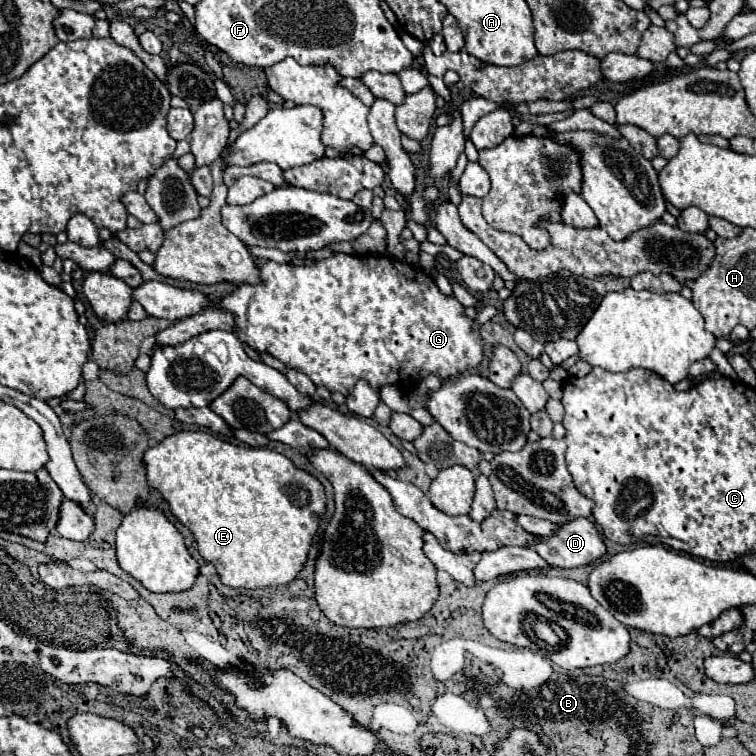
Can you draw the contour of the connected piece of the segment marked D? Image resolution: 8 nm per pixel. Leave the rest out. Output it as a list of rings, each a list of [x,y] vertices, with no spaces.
[[[573,518],[565,524],[559,524],[557,532],[553,536],[537,536],[533,544],[529,544],[547,564],[559,566],[559,568],[577,568],[595,562],[605,554],[605,544],[595,528],[595,524],[587,518]]]

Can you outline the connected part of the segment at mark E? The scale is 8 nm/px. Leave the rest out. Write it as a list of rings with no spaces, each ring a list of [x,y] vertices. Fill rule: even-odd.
[[[177,432],[177,434],[171,434],[167,436],[165,440],[161,440],[157,446],[149,448],[143,456],[143,464],[145,464],[145,476],[147,476],[147,484],[151,488],[155,488],[161,498],[167,502],[171,514],[183,524],[187,526],[193,536],[195,536],[195,542],[197,542],[197,550],[199,554],[211,562],[215,568],[217,568],[217,574],[221,578],[221,582],[225,586],[233,586],[233,588],[265,588],[265,586],[281,586],[281,584],[289,584],[297,578],[299,570],[303,568],[305,560],[307,560],[307,552],[309,552],[309,546],[311,546],[311,538],[313,534],[317,532],[317,526],[319,526],[319,518],[325,514],[325,490],[321,486],[321,482],[307,474],[305,470],[299,470],[293,466],[293,462],[273,450],[267,450],[267,448],[249,448],[249,446],[237,446],[237,444],[231,444],[227,440],[221,440],[209,432]]]

